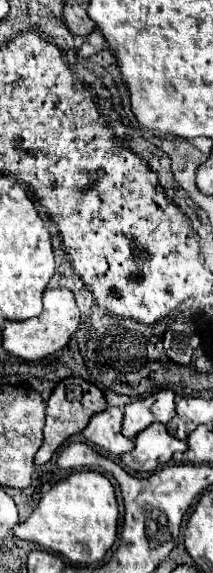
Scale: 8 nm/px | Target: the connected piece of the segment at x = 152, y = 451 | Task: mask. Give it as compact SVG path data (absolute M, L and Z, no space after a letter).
M159 422L145 428L135 438L135 448L131 454L123 454L123 464L133 472L153 472L167 464L175 452L185 452L187 444L173 438L167 428Z

